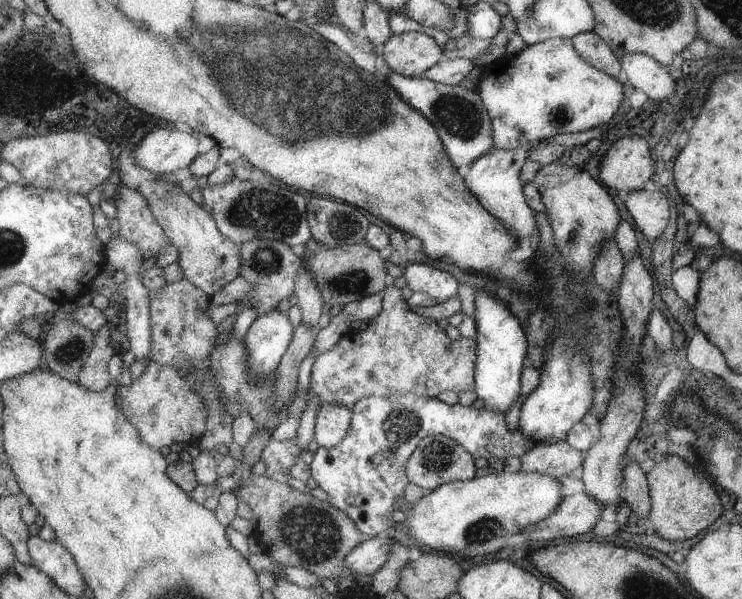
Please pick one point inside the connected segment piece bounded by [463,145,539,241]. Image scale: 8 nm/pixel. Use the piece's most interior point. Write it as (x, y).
(495, 179)

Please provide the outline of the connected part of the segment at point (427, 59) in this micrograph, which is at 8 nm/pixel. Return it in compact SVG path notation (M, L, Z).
M415 31L394 34L383 53L393 72L408 77L421 77L445 58L444 48L436 38Z

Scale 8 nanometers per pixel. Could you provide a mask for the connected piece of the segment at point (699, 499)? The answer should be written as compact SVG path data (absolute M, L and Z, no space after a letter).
M671 455L655 464L646 475L654 504L649 519L655 533L659 533L663 538L672 541L691 540L721 518L723 504L717 488L709 480L701 480L699 470L690 466L683 458Z

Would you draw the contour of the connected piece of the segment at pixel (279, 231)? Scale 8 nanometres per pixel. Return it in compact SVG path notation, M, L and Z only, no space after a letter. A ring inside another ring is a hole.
M236 177L226 185L207 184L201 191L203 208L215 217L223 234L238 245L242 246L247 239L255 237L274 238L286 242L299 253L314 238L309 220L309 200L281 184L257 186L255 181L241 181Z

